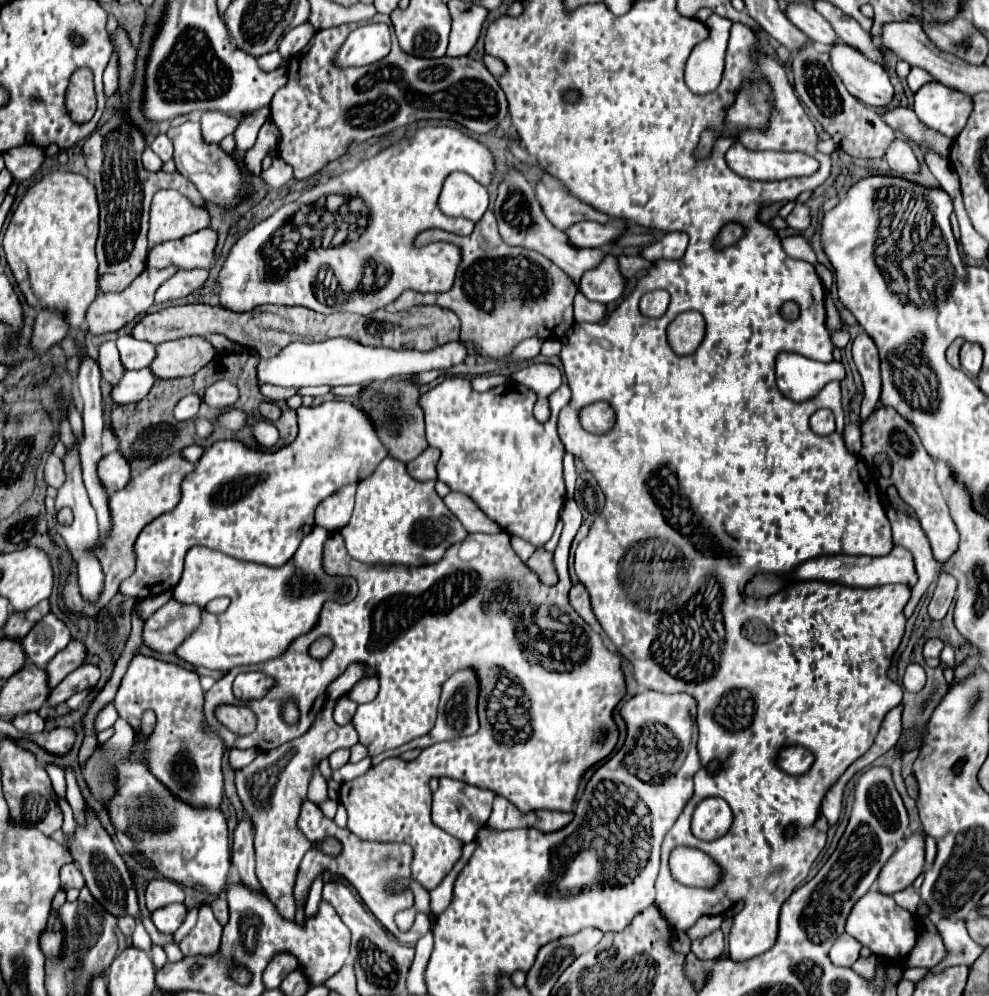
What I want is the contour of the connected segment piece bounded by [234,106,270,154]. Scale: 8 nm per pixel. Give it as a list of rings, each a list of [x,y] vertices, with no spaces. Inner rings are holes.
[[[264,106],[252,114],[246,114],[246,116],[240,116],[238,120],[242,124],[238,124],[236,132],[234,132],[234,138],[236,138],[236,148],[244,154],[248,148],[254,146],[256,142],[256,136],[258,136],[258,130],[260,130],[260,124],[268,120],[268,114],[270,114],[270,108]]]

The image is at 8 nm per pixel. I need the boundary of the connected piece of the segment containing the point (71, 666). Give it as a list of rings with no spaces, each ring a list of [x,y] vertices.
[[[72,640],[68,648],[64,648],[64,652],[58,652],[56,658],[52,658],[50,664],[46,666],[48,688],[60,684],[60,680],[64,680],[70,672],[74,672],[84,662],[84,658],[86,658],[86,648],[78,640]]]

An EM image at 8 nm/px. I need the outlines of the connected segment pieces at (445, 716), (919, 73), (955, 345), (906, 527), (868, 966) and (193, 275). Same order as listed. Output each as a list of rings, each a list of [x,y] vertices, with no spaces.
[[[466,668],[466,670],[460,670],[456,674],[452,674],[446,684],[442,686],[442,698],[440,698],[440,716],[436,720],[436,726],[422,738],[418,740],[412,740],[396,750],[387,750],[381,754],[371,758],[373,765],[379,764],[382,760],[388,758],[388,756],[400,756],[404,750],[410,750],[410,748],[424,748],[424,746],[432,746],[436,742],[444,742],[444,740],[454,740],[454,738],[460,738],[460,736],[470,736],[474,734],[480,724],[478,724],[478,712],[476,712],[476,706],[478,706],[478,692],[480,692],[480,684],[478,684],[478,676],[472,668]]]
[[[912,66],[912,68],[910,68],[908,86],[910,86],[912,92],[918,92],[918,90],[920,90],[924,84],[928,84],[928,82],[934,82],[934,78],[932,78],[926,70],[922,70],[922,68],[918,68],[918,66]]]
[[[958,338],[958,340],[954,340],[954,342],[948,346],[948,350],[946,350],[946,358],[948,358],[948,362],[950,362],[954,368],[960,368],[958,352],[960,352],[960,346],[962,346],[962,344],[964,344],[964,340]]]
[[[888,506],[888,520],[892,524],[894,542],[908,548],[914,556],[918,584],[912,588],[912,596],[916,596],[916,600],[920,600],[920,596],[926,592],[928,584],[936,580],[936,572],[940,572],[940,564],[936,564],[929,540],[924,534],[920,522],[913,519],[909,515],[896,512],[892,506]]]
[[[870,954],[868,958],[858,958],[852,966],[854,972],[858,972],[862,978],[866,980],[872,980],[874,974],[876,974],[876,962],[878,962],[878,956],[876,954]]]
[[[194,268],[194,270],[180,270],[176,276],[166,280],[158,290],[156,290],[156,302],[168,302],[168,300],[178,300],[188,296],[190,292],[198,290],[204,280],[208,278],[208,270]]]

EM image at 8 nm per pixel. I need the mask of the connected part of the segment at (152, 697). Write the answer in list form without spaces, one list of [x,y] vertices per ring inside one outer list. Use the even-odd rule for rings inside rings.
[[[138,654],[132,658],[122,678],[114,706],[120,718],[130,722],[136,734],[140,734],[142,714],[152,710],[156,714],[156,728],[144,740],[144,750],[140,754],[148,770],[180,802],[192,808],[220,808],[224,796],[224,742],[208,728],[204,718],[204,690],[198,674],[178,664],[166,664]]]

